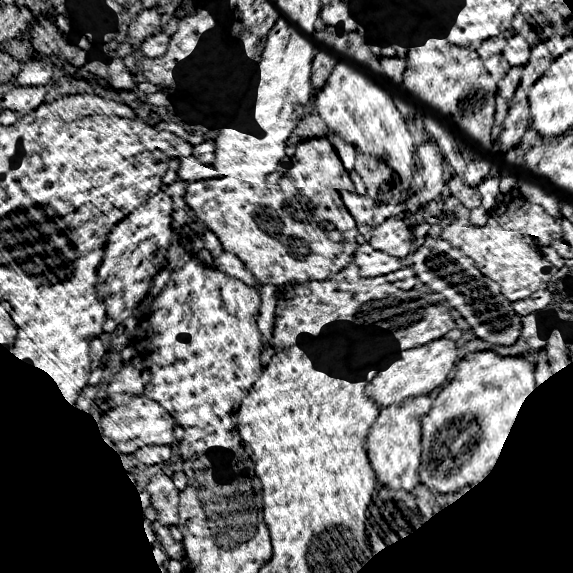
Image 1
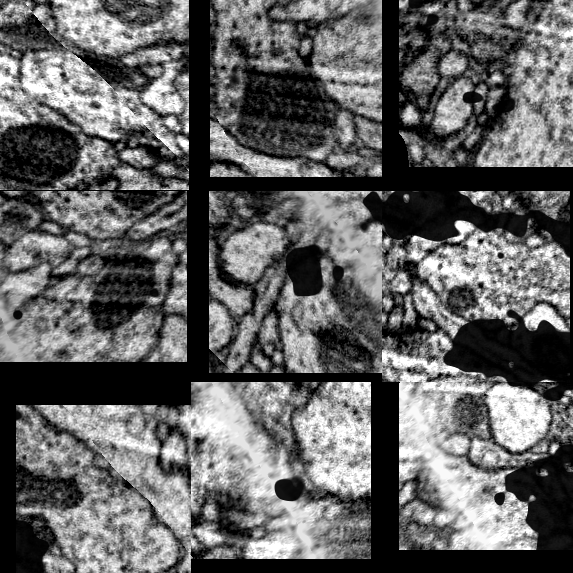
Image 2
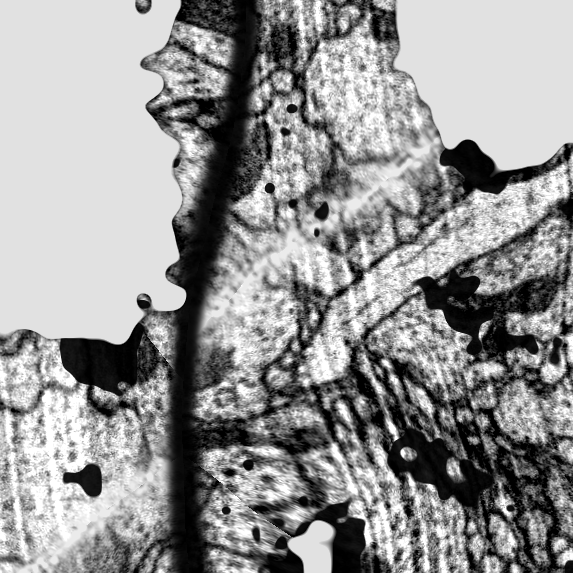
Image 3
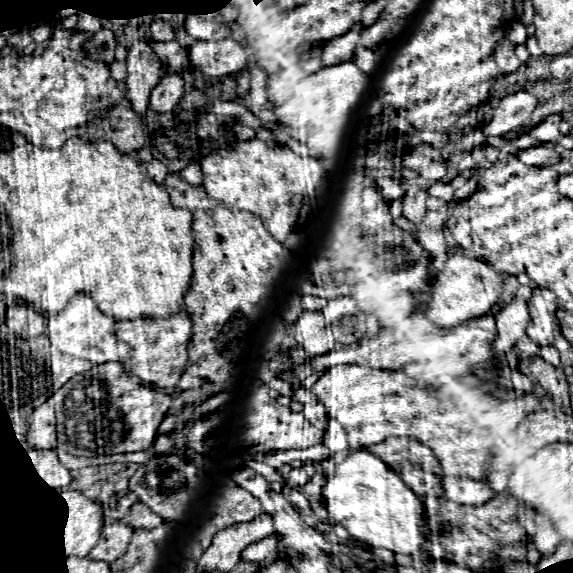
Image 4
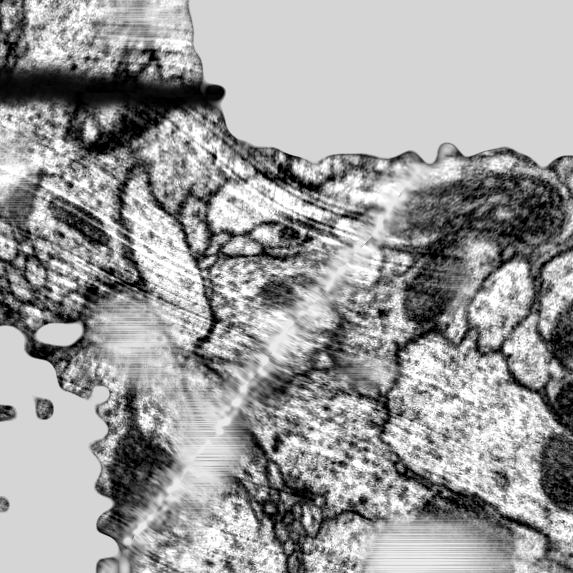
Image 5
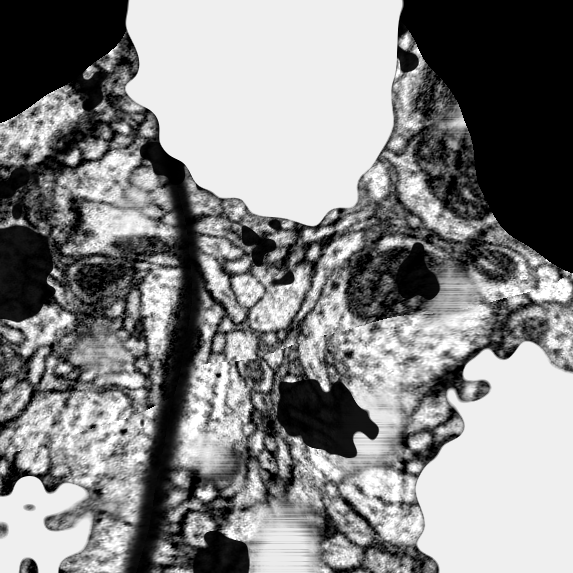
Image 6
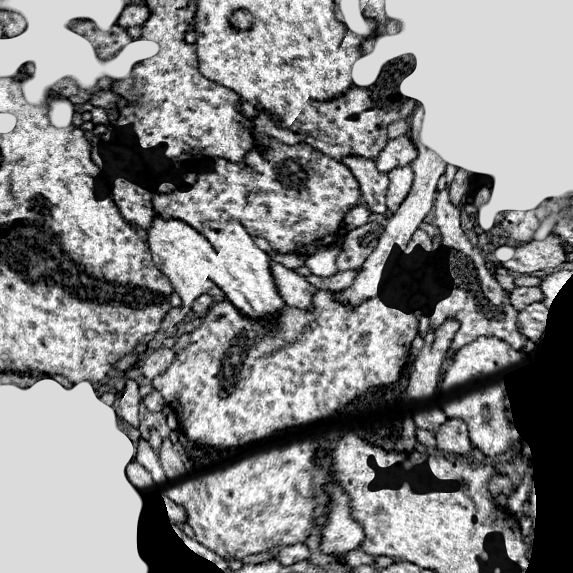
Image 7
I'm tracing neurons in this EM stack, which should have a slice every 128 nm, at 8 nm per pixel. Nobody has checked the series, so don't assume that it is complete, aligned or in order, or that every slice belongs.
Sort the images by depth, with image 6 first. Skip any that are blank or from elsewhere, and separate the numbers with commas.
6, 4, 2, 3, 1, 5, 7

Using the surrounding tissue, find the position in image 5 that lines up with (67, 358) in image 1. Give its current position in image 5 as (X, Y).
(263, 564)

